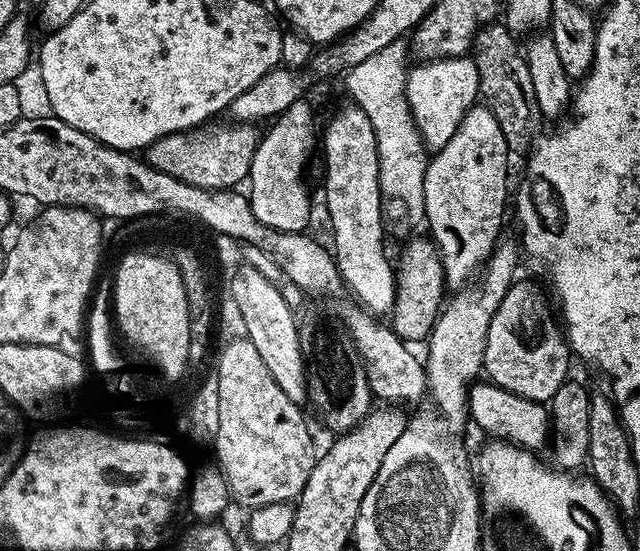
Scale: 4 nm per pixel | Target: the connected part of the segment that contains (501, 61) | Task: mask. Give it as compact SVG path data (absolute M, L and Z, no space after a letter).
M499 21L479 29L474 37L471 56L479 75L479 95L484 105L490 110L497 123L500 124L501 133L505 136L506 147L510 154L526 156L533 147L533 117L535 111L528 97L524 84L510 72L510 59L520 58L521 51L515 43L514 34L508 31L506 24Z

